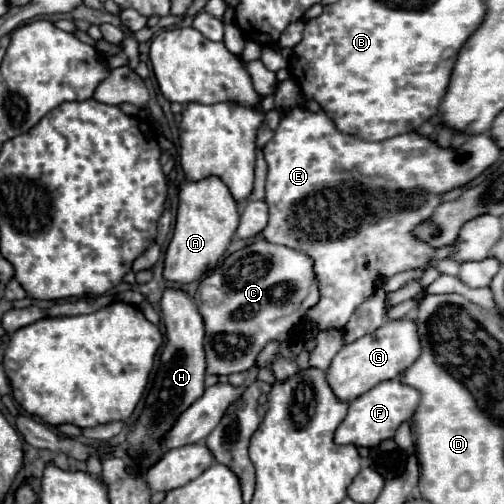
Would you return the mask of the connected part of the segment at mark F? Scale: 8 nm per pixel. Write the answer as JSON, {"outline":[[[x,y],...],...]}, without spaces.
{"outline":[[[400,380],[380,382],[378,386],[374,386],[372,390],[364,392],[362,396],[358,396],[356,400],[350,402],[348,416],[338,426],[334,442],[336,444],[354,444],[354,446],[374,448],[382,440],[392,438],[394,432],[396,432],[396,428],[402,422],[406,422],[406,420],[410,420],[414,416],[414,410],[418,408],[418,402],[420,402],[420,394],[412,386],[406,386]]]}

